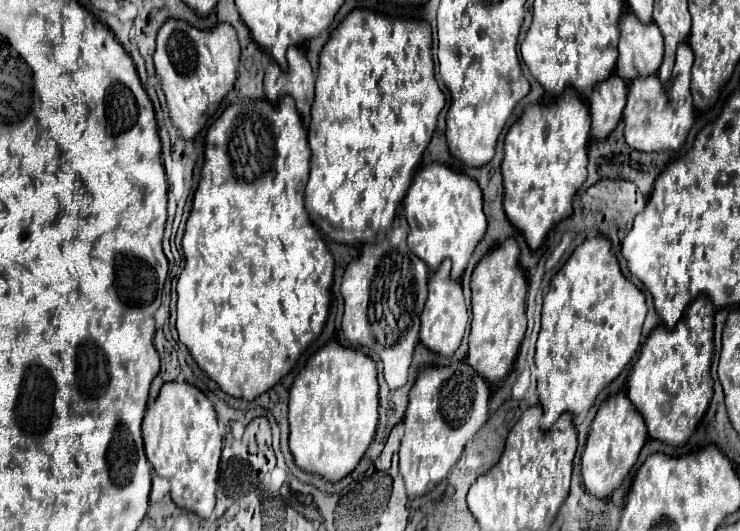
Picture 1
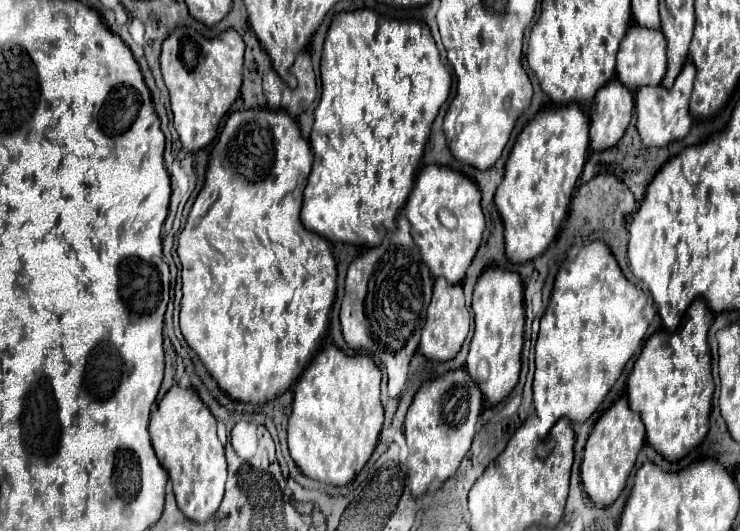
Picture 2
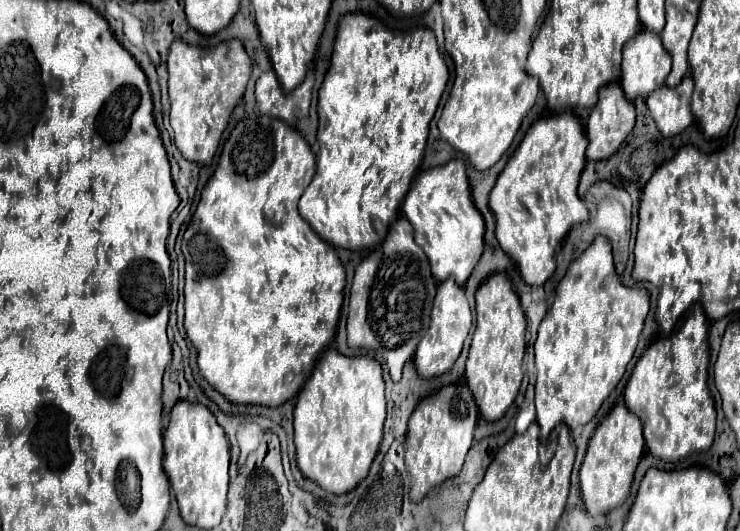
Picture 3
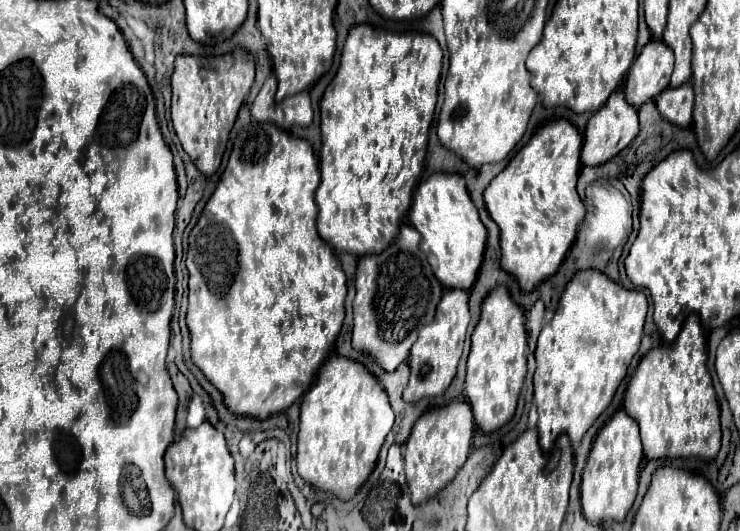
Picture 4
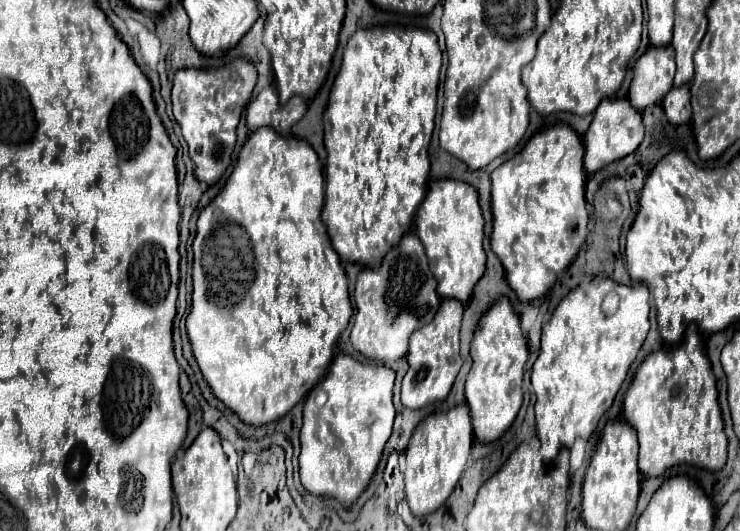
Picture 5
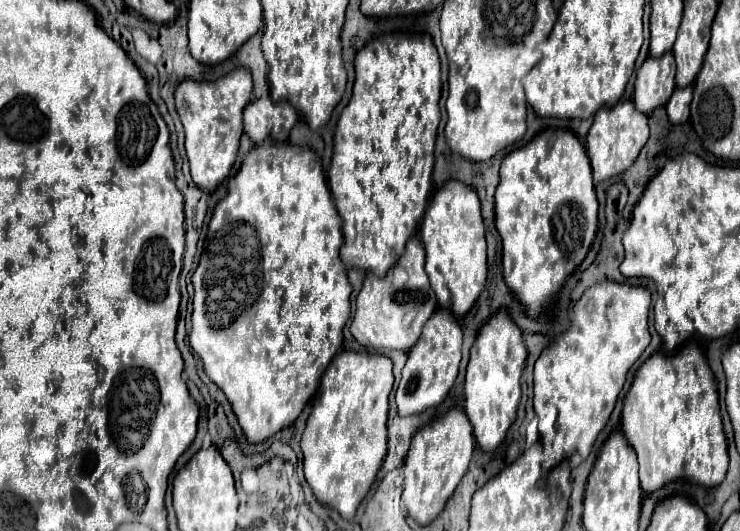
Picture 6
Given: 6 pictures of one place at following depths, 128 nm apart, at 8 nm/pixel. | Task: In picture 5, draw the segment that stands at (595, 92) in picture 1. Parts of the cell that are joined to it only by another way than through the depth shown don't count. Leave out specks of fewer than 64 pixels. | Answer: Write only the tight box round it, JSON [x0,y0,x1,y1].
[584,98,644,174]

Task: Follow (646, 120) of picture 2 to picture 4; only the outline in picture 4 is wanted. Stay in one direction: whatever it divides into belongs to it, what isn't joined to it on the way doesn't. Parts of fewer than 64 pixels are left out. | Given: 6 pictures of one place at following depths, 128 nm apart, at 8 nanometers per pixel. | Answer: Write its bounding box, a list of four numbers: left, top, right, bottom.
[654,82,694,126]

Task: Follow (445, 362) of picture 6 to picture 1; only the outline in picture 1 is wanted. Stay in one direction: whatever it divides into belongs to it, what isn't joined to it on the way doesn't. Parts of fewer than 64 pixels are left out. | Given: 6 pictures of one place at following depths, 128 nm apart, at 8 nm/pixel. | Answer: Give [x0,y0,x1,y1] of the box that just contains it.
[420,260,468,356]

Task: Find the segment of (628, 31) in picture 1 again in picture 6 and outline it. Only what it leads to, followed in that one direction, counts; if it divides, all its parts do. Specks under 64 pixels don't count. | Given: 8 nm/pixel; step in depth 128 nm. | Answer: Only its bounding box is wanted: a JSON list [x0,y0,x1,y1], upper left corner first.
[634,52,674,114]

